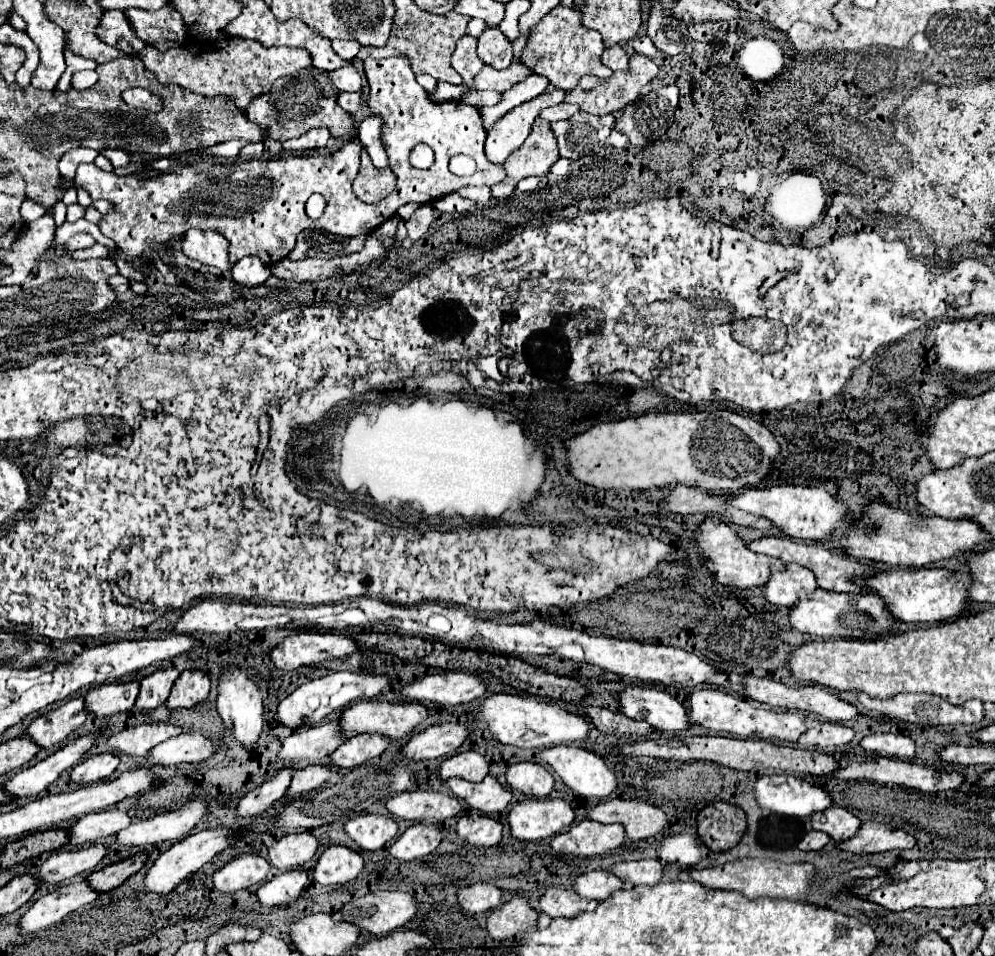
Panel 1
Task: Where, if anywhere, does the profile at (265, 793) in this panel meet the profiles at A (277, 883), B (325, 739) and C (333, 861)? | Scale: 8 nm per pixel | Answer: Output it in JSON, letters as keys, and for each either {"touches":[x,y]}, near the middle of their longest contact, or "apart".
{"A":"apart","B":{"touches":[287,765]},"C":"apart"}

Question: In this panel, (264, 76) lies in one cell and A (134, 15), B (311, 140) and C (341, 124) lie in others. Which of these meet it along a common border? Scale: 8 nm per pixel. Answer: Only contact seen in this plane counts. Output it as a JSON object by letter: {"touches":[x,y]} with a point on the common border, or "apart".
{"A":{"touches":[165,50]},"B":"apart","C":{"touches":[272,84]}}

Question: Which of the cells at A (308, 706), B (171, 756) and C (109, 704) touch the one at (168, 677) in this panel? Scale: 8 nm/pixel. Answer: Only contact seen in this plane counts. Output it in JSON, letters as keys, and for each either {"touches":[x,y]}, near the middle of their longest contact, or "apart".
{"A":"apart","B":"apart","C":{"touches":[136,695]}}

